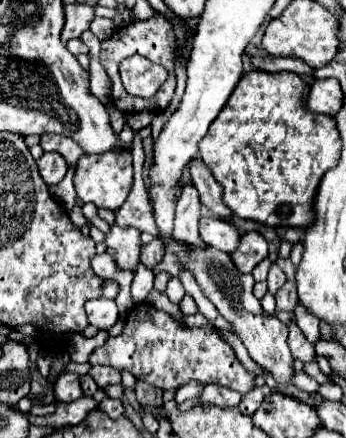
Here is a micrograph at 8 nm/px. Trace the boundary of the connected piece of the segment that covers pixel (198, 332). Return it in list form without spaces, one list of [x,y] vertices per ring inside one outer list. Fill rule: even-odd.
[[[150,303],[132,307],[122,335],[108,337],[108,341],[90,355],[90,365],[110,365],[118,371],[130,371],[136,379],[164,391],[178,389],[188,381],[200,381],[204,385],[216,383],[246,395],[254,389],[256,379],[254,373],[242,367],[234,349],[222,339],[216,327],[188,327],[166,311],[154,309]]]

